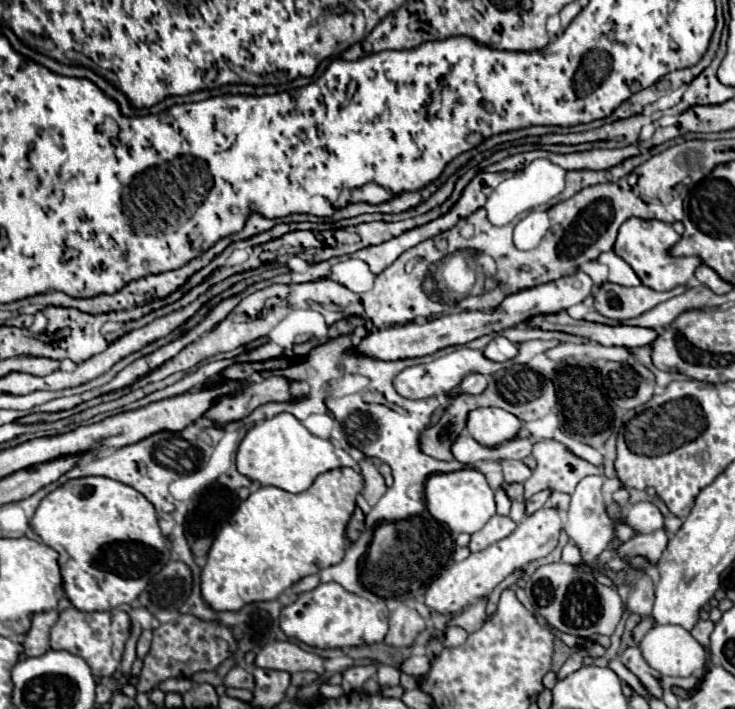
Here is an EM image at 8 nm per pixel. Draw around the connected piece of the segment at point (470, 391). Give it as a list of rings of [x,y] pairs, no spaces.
[[[472,373],[472,375],[468,375],[468,377],[464,377],[462,379],[462,383],[454,389],[454,391],[450,391],[450,397],[458,397],[458,395],[478,395],[478,393],[482,393],[484,389],[486,389],[486,377],[484,375],[480,375],[480,373]]]

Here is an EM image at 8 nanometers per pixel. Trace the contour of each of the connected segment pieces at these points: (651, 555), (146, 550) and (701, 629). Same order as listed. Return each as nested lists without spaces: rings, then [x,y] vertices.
[[[662,527],[662,529],[658,529],[658,531],[644,533],[644,535],[636,535],[634,539],[622,543],[620,549],[618,549],[618,553],[620,553],[620,555],[626,555],[626,557],[644,555],[646,559],[650,559],[652,563],[656,563],[656,561],[662,557],[662,553],[664,553],[664,549],[666,549],[666,545],[668,545],[668,539],[670,539],[670,535],[668,535],[668,531]]]
[[[80,477],[66,481],[42,499],[30,525],[48,547],[58,551],[64,591],[80,611],[110,611],[120,605],[132,605],[146,589],[150,575],[156,575],[170,561],[172,553],[168,537],[164,537],[158,527],[154,505],[134,487],[108,477]]]
[[[698,621],[691,634],[702,646],[708,647],[710,645],[712,629],[714,629],[712,621]]]

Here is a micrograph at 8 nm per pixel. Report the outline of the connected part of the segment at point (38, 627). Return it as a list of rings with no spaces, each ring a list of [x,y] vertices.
[[[46,611],[34,615],[32,627],[26,633],[26,641],[24,641],[24,653],[28,657],[44,655],[50,649],[50,627],[56,623],[56,619],[58,619],[58,611]]]

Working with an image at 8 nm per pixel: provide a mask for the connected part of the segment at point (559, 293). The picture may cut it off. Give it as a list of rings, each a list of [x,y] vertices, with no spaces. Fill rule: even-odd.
[[[576,271],[574,275],[566,275],[566,277],[560,277],[556,281],[548,281],[544,285],[536,285],[536,287],[518,291],[514,295],[508,295],[492,311],[460,311],[460,313],[444,315],[444,317],[430,319],[430,321],[424,321],[424,323],[404,323],[404,325],[394,325],[394,327],[382,329],[378,333],[372,333],[372,335],[364,337],[358,345],[358,353],[372,355],[372,357],[382,359],[382,361],[432,355],[438,349],[446,349],[446,347],[454,347],[454,345],[466,345],[472,339],[478,339],[482,335],[500,333],[504,329],[528,323],[536,315],[562,313],[568,307],[582,303],[592,293],[592,287],[594,287],[592,279],[586,273]]]

